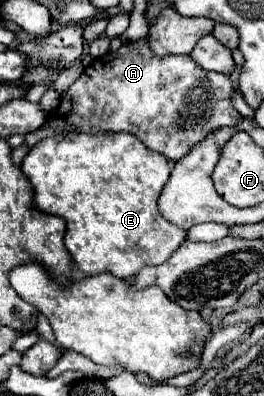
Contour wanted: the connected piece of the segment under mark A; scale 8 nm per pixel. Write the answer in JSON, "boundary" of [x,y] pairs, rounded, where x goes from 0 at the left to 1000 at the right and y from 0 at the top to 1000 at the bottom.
{"boundary":[[[523,101],[523,106],[477,106],[477,111],[455,116],[455,126],[409,131],[409,136],[394,136],[394,141],[348,152],[348,162],[326,167],[326,177],[311,182],[311,192],[258,222],[258,232],[242,237],[242,247],[227,247],[227,263],[220,263],[212,283],[205,283],[205,288],[182,288],[174,306],[144,328],[98,338],[91,364],[98,364],[98,369],[129,369],[129,364],[144,364],[144,359],[167,354],[167,348],[205,343],[223,323],[254,331],[299,331],[295,336],[330,336],[337,328],[386,328],[386,333],[417,333],[417,328],[424,328],[424,333],[485,333],[485,338],[508,338],[553,374],[568,374],[568,379],[583,379],[583,384],[606,384],[636,409],[674,409],[682,399],[697,399],[697,394],[727,379],[735,364],[765,359],[795,333],[811,333],[811,328],[826,328],[826,323],[841,323],[841,318],[894,318],[894,313],[917,303],[917,293],[902,288],[902,278],[894,278],[886,263],[879,263],[879,227],[886,227],[886,222],[879,222],[879,207],[871,207],[871,197],[864,197],[856,187],[780,182],[780,177],[765,177],[720,141],[614,141],[614,146],[606,146],[606,141],[576,136],[561,106],[538,106],[538,101]]]}

